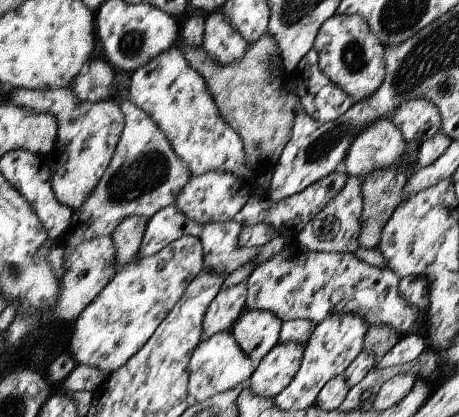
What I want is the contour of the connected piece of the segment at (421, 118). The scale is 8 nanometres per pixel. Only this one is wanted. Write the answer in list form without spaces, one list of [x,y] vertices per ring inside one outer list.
[[[409,99],[397,107],[390,119],[400,130],[406,143],[425,143],[442,129],[438,107],[427,99]]]

